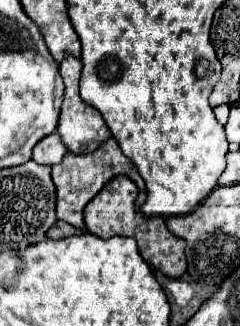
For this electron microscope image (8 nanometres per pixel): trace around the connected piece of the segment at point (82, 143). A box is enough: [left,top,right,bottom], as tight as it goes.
[57,58,111,154]

